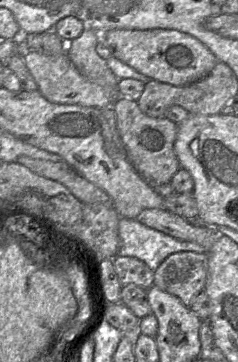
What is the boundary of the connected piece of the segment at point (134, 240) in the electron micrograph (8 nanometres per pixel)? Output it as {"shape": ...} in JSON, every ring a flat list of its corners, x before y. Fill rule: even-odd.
{"shape":[[120,217,118,256,135,257,145,262,153,272,172,253,191,251,206,253,201,245,180,240,150,228,136,219]]}

